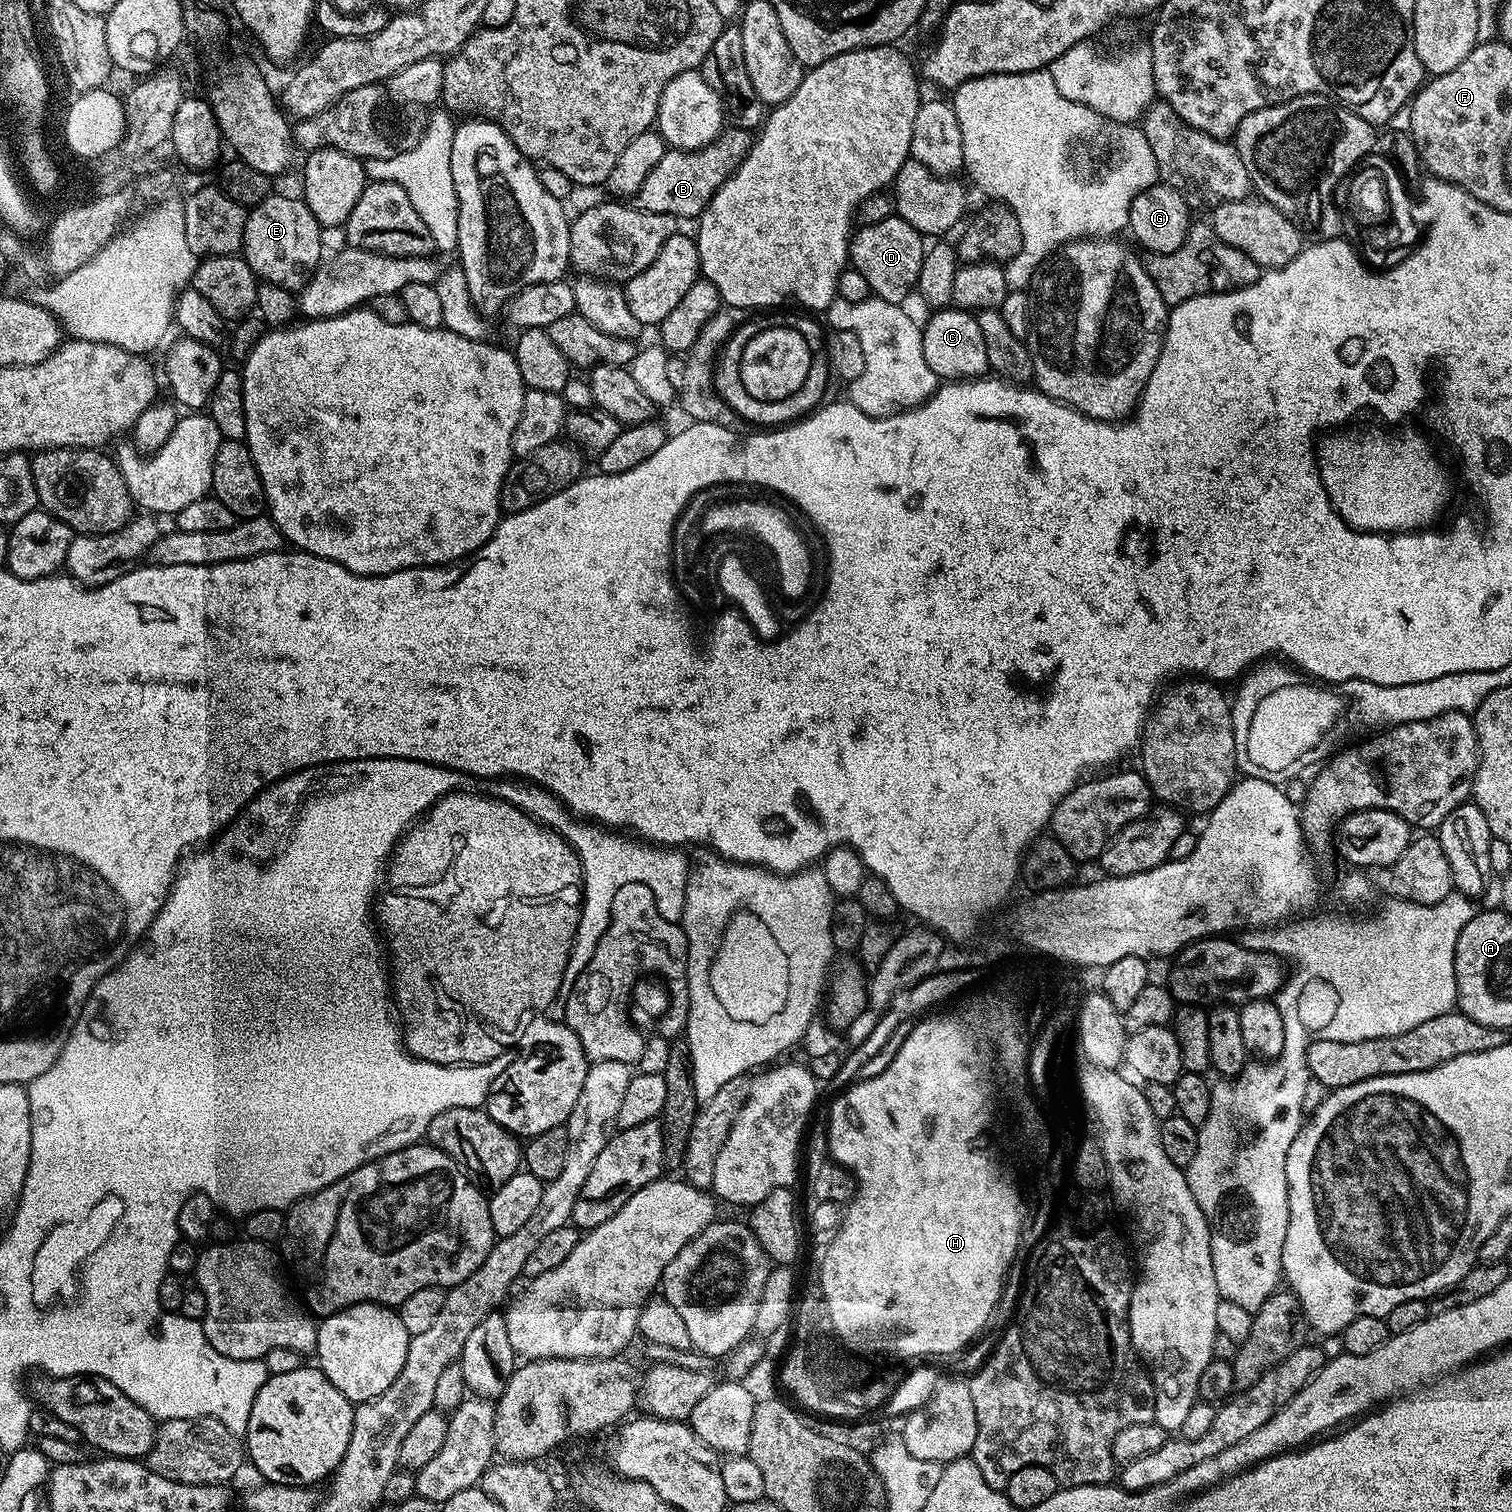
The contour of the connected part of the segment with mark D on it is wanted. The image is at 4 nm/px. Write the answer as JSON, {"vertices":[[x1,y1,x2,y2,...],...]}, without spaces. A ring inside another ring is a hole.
{"vertices":[[898,215,882,222,865,224,855,229,850,241,850,264,874,293,875,299,903,305,904,299,916,288,916,279,922,270,922,258,926,251,925,237]]}

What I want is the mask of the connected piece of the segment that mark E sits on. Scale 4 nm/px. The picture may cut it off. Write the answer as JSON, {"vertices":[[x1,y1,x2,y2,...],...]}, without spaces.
{"vertices":[[269,194,262,203,247,209,242,255,263,283,299,290,321,265,320,232,319,222,310,214,303,199]]}

